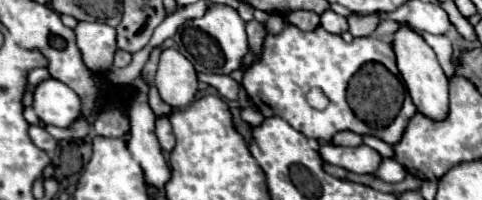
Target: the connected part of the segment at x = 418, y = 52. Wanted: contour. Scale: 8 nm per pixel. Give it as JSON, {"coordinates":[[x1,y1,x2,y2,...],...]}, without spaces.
{"coordinates":[[403,25,395,35,393,35,393,51,397,55,397,67,401,71,401,77,407,85,407,91,417,107,417,111,431,121,443,121,449,113,449,81,433,53,433,49,423,41,419,33]]}

